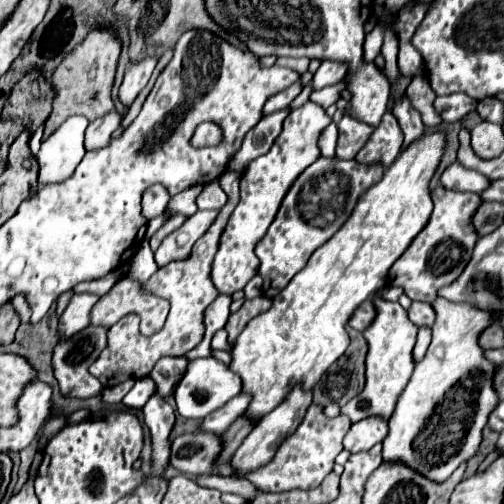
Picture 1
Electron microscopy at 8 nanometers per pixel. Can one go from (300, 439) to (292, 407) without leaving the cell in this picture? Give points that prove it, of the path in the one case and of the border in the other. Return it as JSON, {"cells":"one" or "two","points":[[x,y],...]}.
{"cells":"two","points":[[244,476],[246,473],[272,460],[280,443],[298,429],[313,402]]}

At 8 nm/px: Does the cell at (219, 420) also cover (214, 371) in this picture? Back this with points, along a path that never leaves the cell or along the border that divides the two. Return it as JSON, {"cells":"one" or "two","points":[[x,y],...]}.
{"cells":"two","points":[[202,420],[242,392]]}

